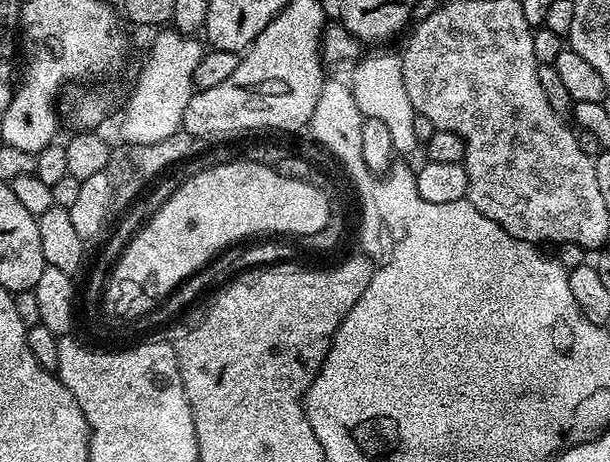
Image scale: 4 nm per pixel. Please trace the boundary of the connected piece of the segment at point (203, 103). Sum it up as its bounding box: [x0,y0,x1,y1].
[181,27,324,138]

